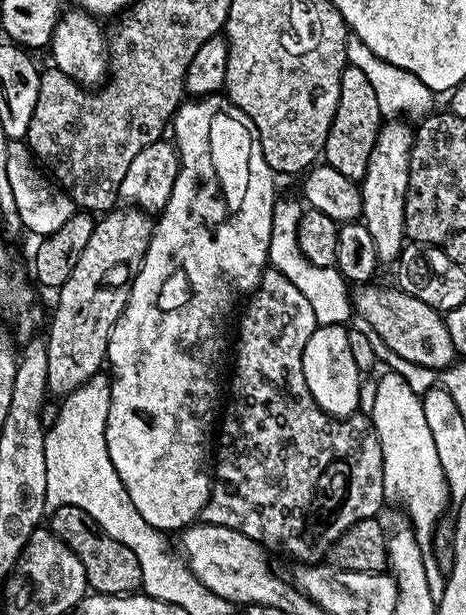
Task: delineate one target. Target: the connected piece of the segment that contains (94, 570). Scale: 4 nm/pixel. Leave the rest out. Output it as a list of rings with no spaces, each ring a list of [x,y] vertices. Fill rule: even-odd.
[[[65,505],[50,512],[49,530],[61,541],[65,541],[65,545],[69,545],[73,553],[77,553],[81,565],[85,565],[87,585],[92,592],[101,595],[130,595],[142,588],[141,564],[137,562],[137,553],[133,553],[129,545],[113,541],[113,537],[109,537],[109,533],[100,529],[97,521],[93,521],[93,517],[85,513],[85,509]]]

